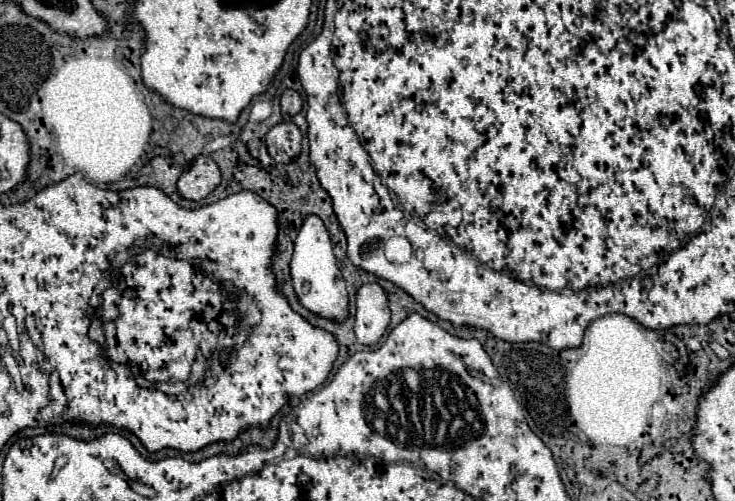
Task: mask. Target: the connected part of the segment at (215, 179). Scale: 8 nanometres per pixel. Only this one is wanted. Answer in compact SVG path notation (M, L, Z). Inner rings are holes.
M199 155L179 177L177 191L183 199L199 201L207 197L221 183L221 173L217 163L209 155Z

